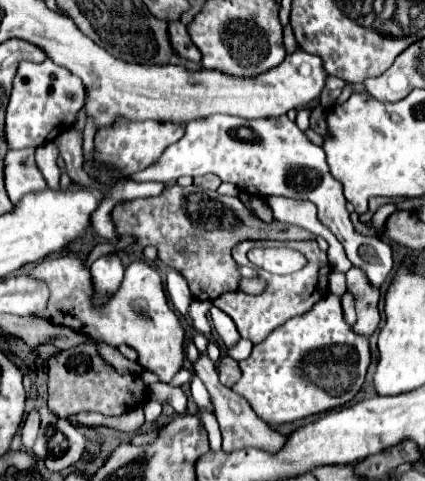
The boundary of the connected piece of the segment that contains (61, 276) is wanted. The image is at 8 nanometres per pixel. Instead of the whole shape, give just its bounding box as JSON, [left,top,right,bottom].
[28,256,184,382]

